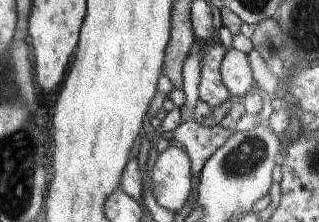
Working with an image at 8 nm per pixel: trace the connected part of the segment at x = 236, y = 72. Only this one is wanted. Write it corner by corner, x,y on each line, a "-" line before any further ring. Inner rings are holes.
234,48
228,50
224,55
221,77
233,101
236,101
238,96
249,94
255,89
248,55

